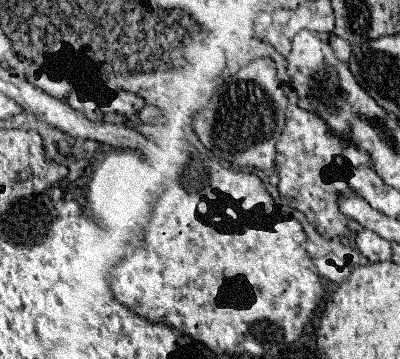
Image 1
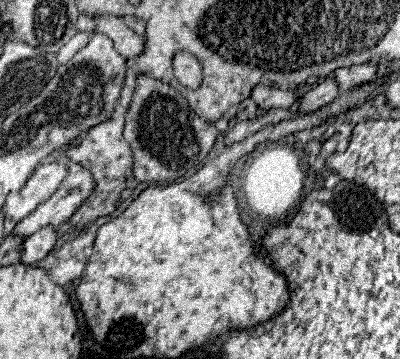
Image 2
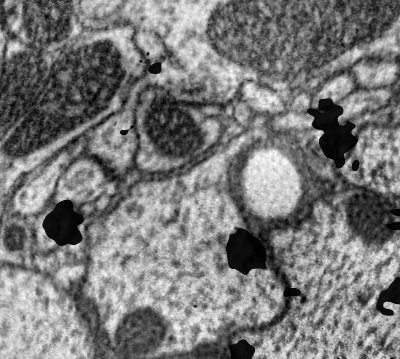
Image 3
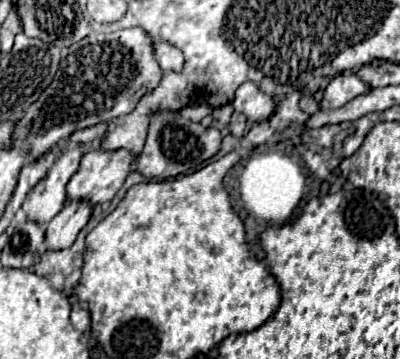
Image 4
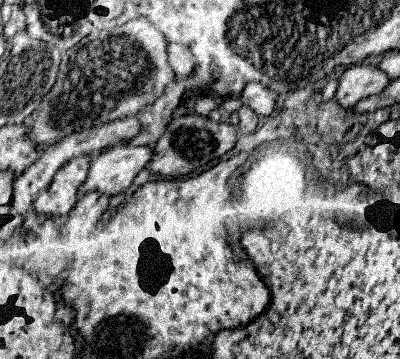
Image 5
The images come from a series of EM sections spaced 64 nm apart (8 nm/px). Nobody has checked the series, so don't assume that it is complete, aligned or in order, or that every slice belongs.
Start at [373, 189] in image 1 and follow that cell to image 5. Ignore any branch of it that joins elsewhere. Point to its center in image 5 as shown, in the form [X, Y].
[57, 201]

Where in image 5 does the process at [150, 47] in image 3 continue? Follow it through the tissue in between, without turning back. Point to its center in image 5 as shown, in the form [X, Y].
[181, 58]

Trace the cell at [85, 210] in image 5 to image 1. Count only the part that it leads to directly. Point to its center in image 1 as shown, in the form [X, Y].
[378, 249]

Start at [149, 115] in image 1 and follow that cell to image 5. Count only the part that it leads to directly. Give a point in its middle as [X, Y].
[246, 118]

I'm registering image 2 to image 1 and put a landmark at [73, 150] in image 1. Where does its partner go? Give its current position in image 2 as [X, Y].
[319, 141]

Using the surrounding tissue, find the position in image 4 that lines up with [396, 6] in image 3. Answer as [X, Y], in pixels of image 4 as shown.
[387, 16]

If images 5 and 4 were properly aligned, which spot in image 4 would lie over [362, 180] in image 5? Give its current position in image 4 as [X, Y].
[357, 183]

